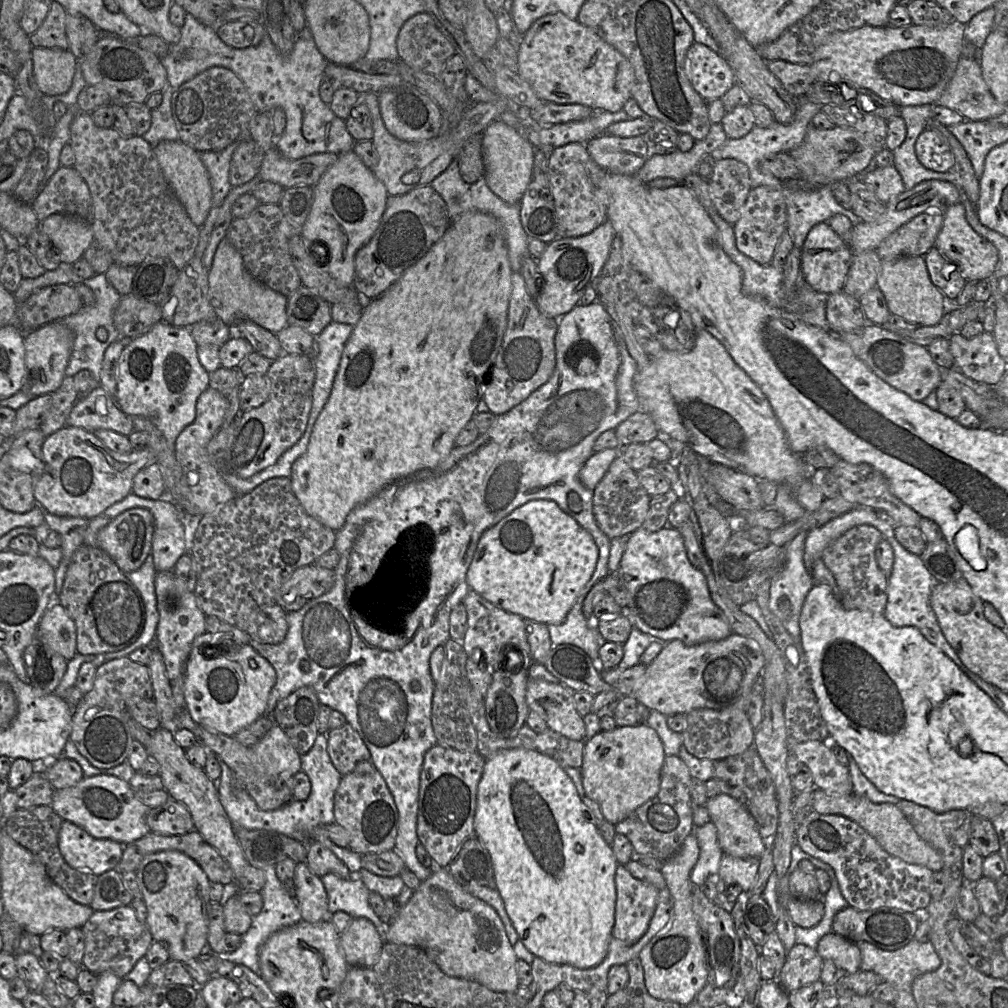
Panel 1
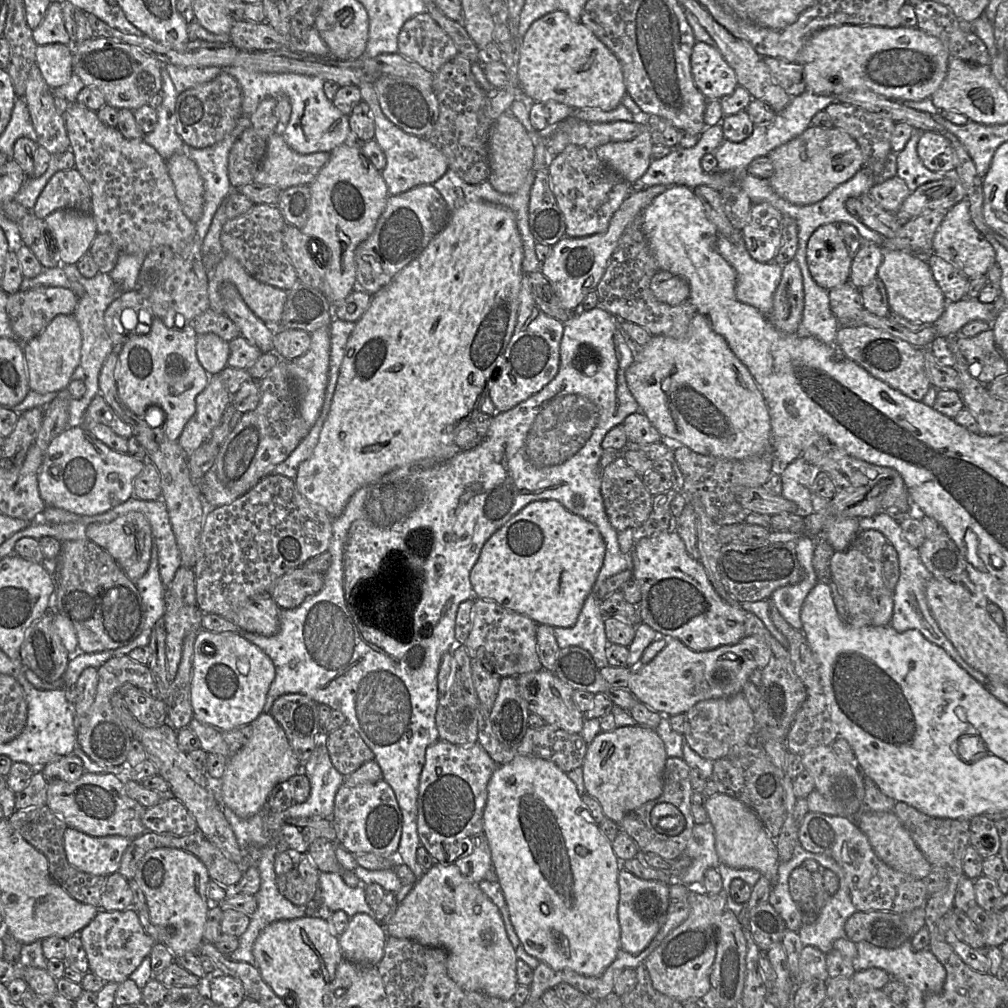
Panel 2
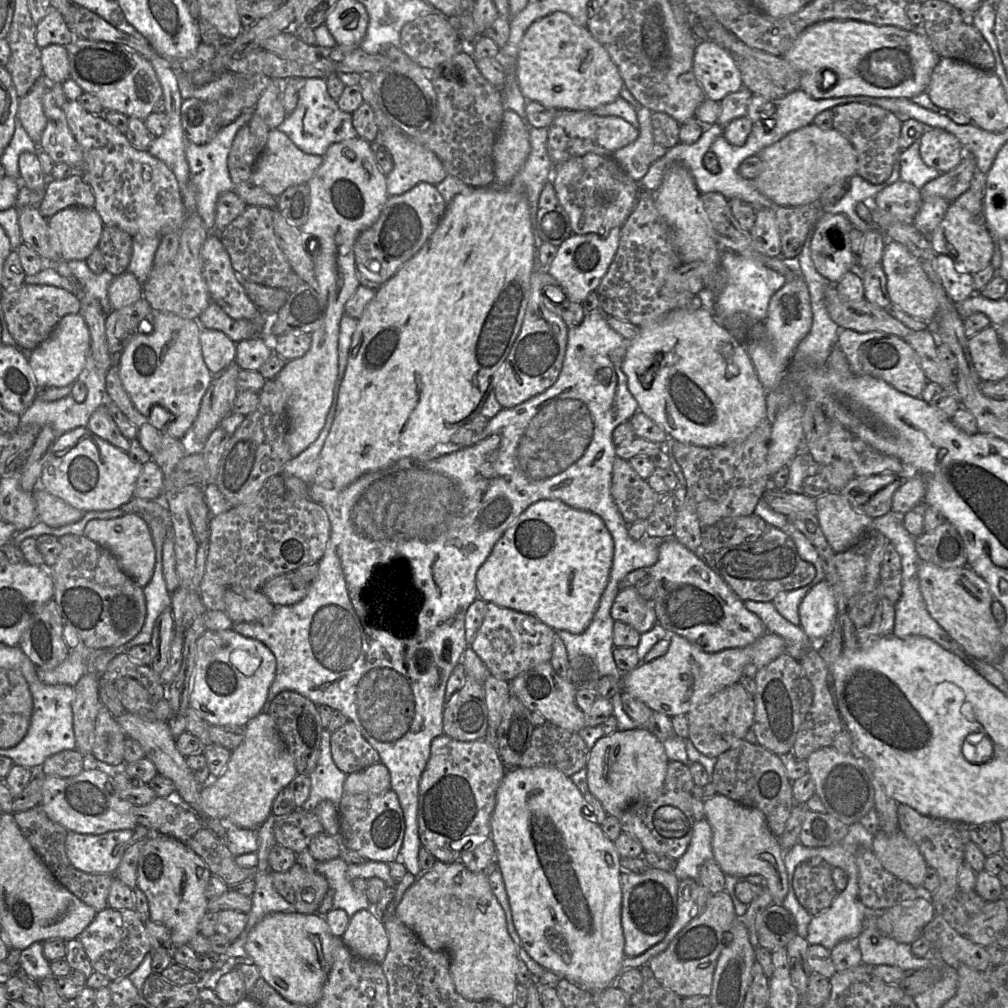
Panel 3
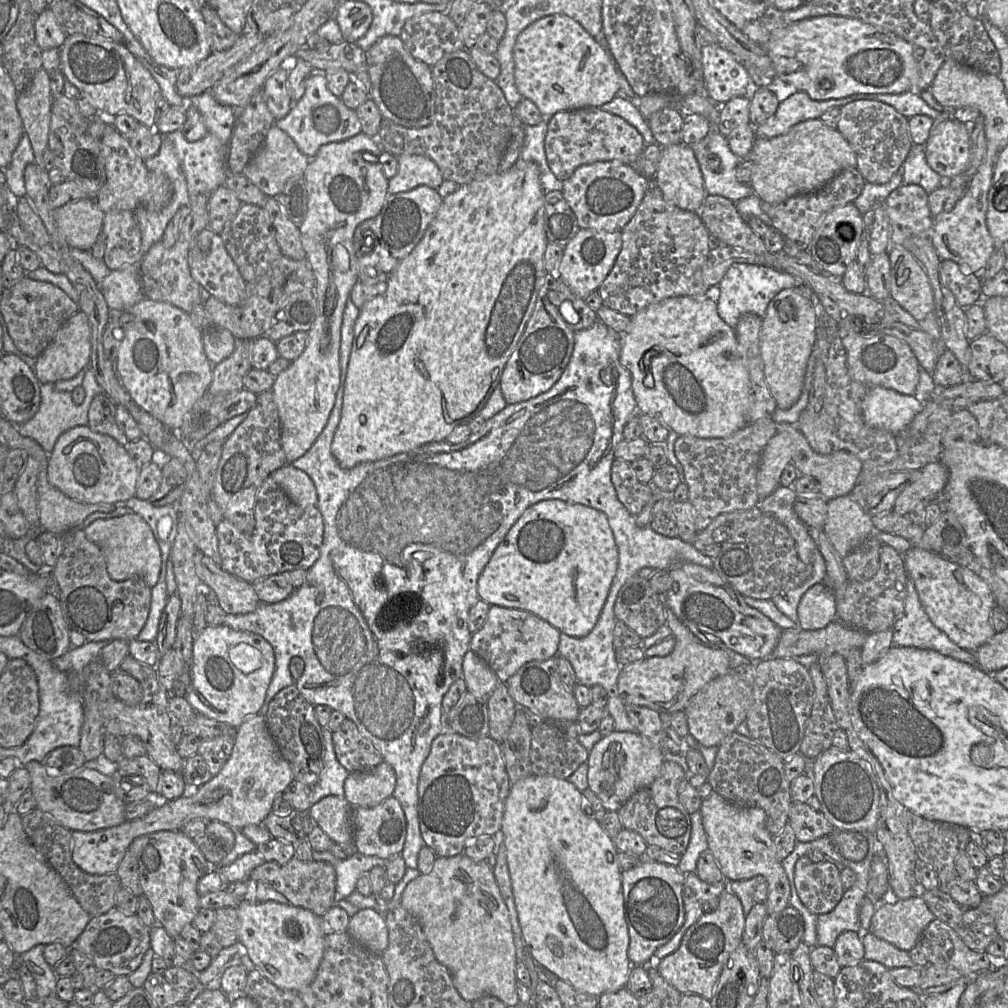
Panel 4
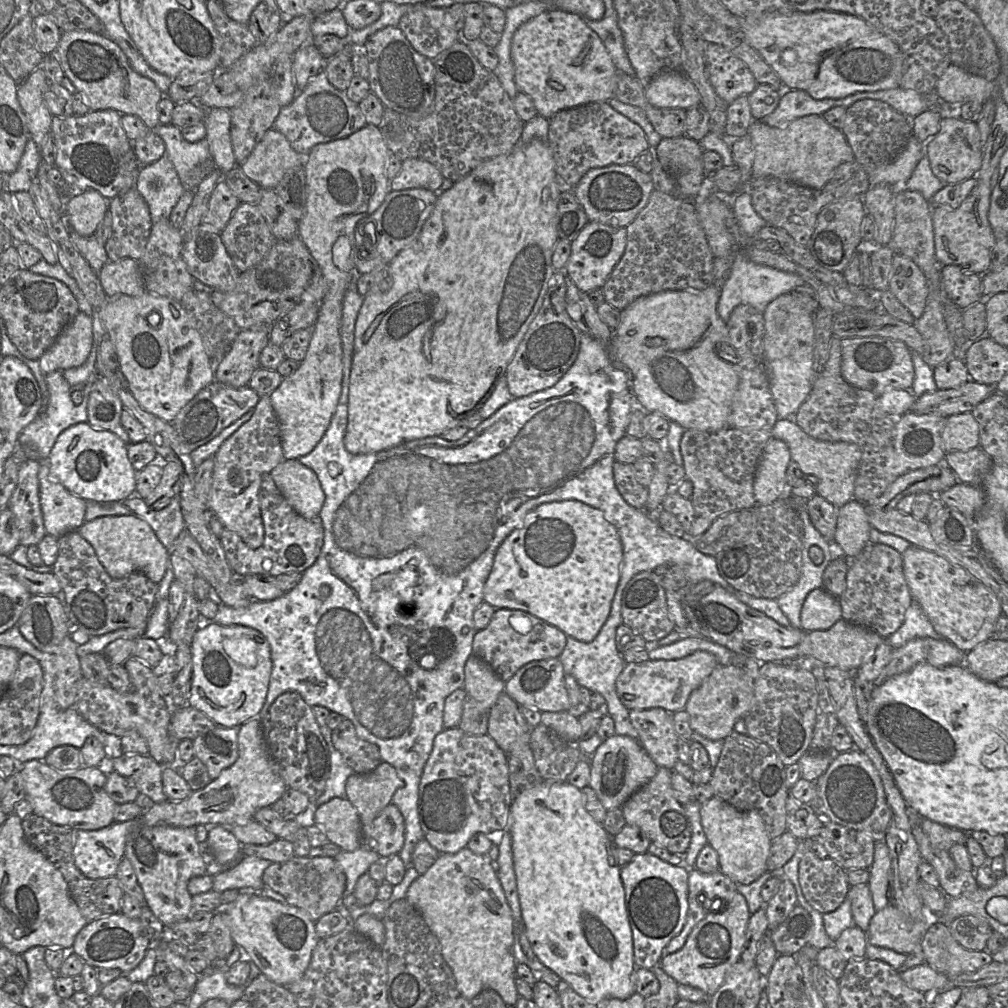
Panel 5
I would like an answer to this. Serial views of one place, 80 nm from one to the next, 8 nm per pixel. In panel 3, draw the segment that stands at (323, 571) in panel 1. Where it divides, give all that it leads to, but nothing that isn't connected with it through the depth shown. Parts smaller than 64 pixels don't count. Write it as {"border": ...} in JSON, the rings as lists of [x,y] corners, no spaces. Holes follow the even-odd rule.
{"border":[[[295,571],[283,573],[268,580],[261,591],[274,606],[294,605],[302,600],[310,583],[305,582]]]}

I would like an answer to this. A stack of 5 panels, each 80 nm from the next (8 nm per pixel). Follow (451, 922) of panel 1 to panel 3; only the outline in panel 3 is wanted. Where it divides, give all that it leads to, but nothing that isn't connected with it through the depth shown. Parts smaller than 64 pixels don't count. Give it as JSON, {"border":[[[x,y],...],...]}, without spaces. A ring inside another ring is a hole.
{"border":[[[459,860],[453,863],[435,861],[427,872],[422,872],[405,891],[395,910],[395,917],[413,930],[428,948],[447,951],[450,955],[450,975],[455,990],[470,1001],[494,1000],[503,1006],[515,1003],[517,987],[517,948],[507,929],[503,908],[493,894],[488,876],[468,870]]]}

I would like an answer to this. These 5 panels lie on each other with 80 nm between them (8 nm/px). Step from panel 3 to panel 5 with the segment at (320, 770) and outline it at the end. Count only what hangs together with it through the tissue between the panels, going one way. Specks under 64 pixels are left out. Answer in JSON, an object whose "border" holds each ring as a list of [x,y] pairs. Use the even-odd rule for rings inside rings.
{"border":[[[327,725],[320,726],[320,730],[330,751],[330,774],[323,794],[312,802],[314,808],[335,797],[347,799],[346,781],[354,773],[352,768],[343,760],[341,753],[334,747],[332,730]]]}

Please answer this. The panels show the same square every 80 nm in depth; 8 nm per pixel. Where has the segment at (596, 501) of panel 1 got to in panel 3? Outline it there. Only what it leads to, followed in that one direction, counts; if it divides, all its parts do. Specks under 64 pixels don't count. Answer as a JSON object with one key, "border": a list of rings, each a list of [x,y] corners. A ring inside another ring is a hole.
{"border":[[[618,456],[612,465],[610,491],[620,514],[628,525],[637,520],[646,520],[653,511],[656,492],[635,472],[628,460]]]}

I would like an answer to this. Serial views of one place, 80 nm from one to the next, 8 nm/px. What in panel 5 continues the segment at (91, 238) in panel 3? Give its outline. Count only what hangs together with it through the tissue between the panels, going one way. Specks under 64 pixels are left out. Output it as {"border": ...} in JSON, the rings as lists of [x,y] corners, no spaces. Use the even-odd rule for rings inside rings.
{"border":[[[95,190],[71,194],[65,200],[64,218],[66,223],[83,237],[94,235],[105,217],[110,200]]]}

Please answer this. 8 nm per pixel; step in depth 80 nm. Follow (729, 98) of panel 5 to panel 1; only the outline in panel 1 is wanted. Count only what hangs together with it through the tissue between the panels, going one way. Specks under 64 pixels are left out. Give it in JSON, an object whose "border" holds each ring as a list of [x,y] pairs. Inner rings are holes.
{"border":[[[694,42],[686,53],[686,70],[695,91],[706,101],[721,99],[736,83],[722,54]]]}

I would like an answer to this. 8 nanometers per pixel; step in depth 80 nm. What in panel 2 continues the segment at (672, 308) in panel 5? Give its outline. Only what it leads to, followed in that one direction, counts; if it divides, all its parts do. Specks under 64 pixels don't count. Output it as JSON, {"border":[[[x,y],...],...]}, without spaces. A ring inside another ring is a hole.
{"border":[[[696,312],[691,320],[688,335],[683,339],[673,339],[665,336],[652,336],[644,346],[637,346],[634,362],[626,370],[626,382],[635,400],[640,405],[640,411],[659,431],[662,437],[669,437],[682,443],[698,454],[726,460],[743,460],[762,455],[772,448],[771,420],[763,394],[747,367],[735,356],[726,340],[716,333],[707,318]]]}

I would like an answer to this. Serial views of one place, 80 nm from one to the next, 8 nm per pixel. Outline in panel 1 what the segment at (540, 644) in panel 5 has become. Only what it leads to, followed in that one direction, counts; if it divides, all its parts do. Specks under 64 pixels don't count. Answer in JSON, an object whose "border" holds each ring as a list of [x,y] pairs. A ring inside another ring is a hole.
{"border":[[[471,589],[462,600],[462,604],[467,613],[467,629],[461,644],[467,656],[472,657],[475,650],[480,650],[480,654],[478,655],[481,656],[482,665],[486,669],[496,671],[503,669],[502,664],[505,660],[505,651],[510,650],[508,659],[511,664],[513,664],[513,660],[515,662],[512,668],[505,668],[504,670],[514,670],[520,668],[522,664],[524,669],[528,671],[531,664],[535,661],[532,658],[530,645],[527,640],[525,619],[496,607]]]}

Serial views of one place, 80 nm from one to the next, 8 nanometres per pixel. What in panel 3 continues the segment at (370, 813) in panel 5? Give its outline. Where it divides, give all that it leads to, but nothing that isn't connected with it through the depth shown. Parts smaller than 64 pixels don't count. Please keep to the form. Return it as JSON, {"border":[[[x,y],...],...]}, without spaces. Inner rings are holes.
{"border":[[[382,763],[373,764],[360,772],[347,774],[344,792],[348,794],[382,794],[391,789],[390,773]]]}

